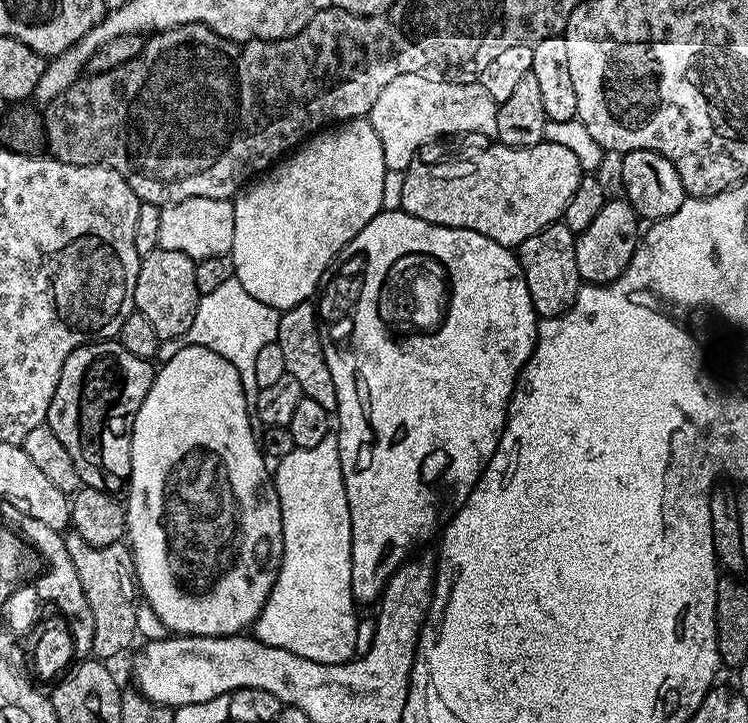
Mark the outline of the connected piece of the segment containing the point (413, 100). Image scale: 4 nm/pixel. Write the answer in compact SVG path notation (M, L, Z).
M424 72L414 74L402 74L402 78L394 78L378 94L378 102L374 102L370 113L370 119L374 126L374 134L378 134L378 142L382 142L382 158L386 162L389 172L403 172L417 159L419 148L427 146L431 140L439 136L464 136L467 132L473 132L476 136L489 136L495 138L498 134L498 105L490 94L479 82L470 84L458 84L454 80L439 78L431 80L431 75Z

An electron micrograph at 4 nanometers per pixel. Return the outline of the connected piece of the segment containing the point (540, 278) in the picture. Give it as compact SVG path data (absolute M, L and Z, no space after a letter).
M562 222L548 224L538 234L526 238L518 246L518 255L530 298L536 307L537 317L561 316L576 307L582 292L582 281L578 274L576 257L577 233L571 232Z

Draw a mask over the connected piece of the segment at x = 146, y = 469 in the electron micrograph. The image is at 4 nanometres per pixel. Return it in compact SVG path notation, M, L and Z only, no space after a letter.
M191 344L182 350L178 350L178 354L174 354L174 358L170 358L170 362L160 364L154 382L150 386L150 394L146 394L146 402L142 402L142 406L138 410L138 414L134 418L134 426L132 427L132 477L128 479L128 487L126 489L126 511L128 514L128 530L126 533L127 543L132 550L132 561L136 567L136 582L139 591L146 599L147 607L154 610L154 614L163 622L165 629L169 633L178 636L235 636L243 633L245 630L251 629L255 625L256 620L260 616L262 606L268 601L270 590L276 581L276 571L280 568L280 556L284 553L284 535L282 534L282 506L278 502L278 494L276 493L276 485L270 479L270 468L267 468L266 457L262 451L261 445L258 443L258 436L252 433L253 417L250 415L250 400L244 397L244 384L242 381L242 373L231 364L226 358L222 358L222 354L218 354L214 350L210 350L206 346L198 346Z

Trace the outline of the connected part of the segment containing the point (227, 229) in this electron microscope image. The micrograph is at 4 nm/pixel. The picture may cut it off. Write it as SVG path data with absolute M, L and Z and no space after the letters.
M186 198L182 202L165 204L160 210L158 245L166 250L178 250L191 260L211 256L227 256L234 242L234 203L231 199Z

